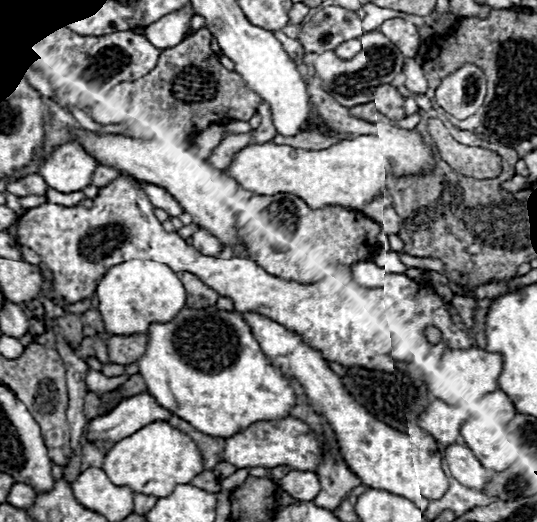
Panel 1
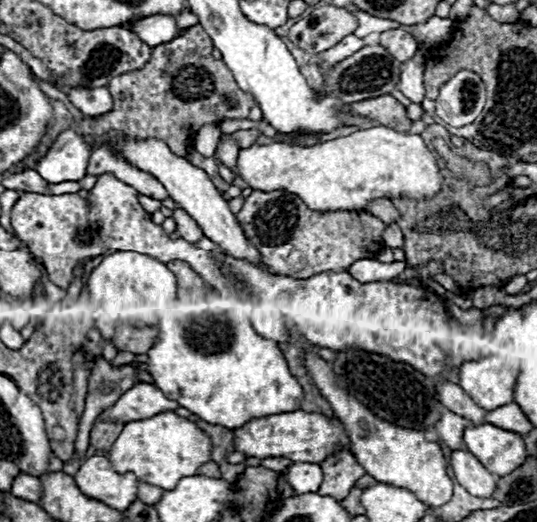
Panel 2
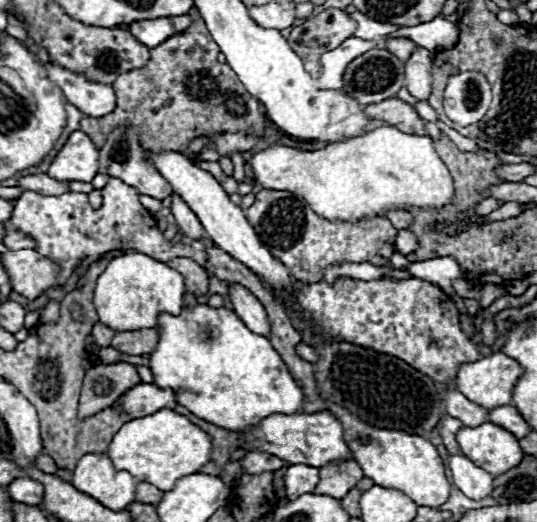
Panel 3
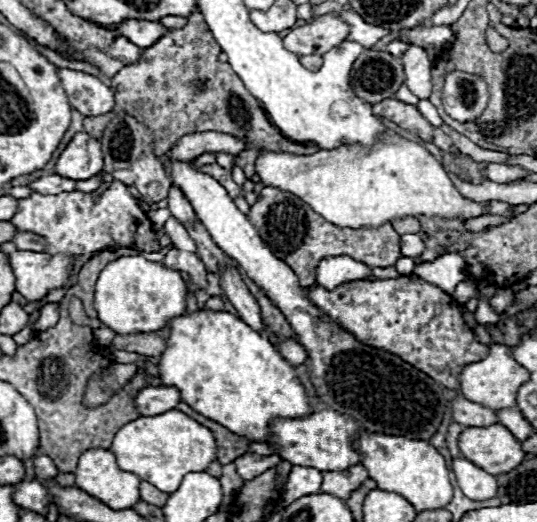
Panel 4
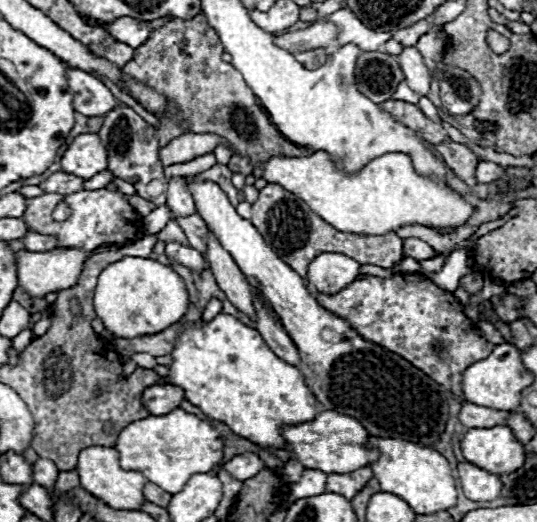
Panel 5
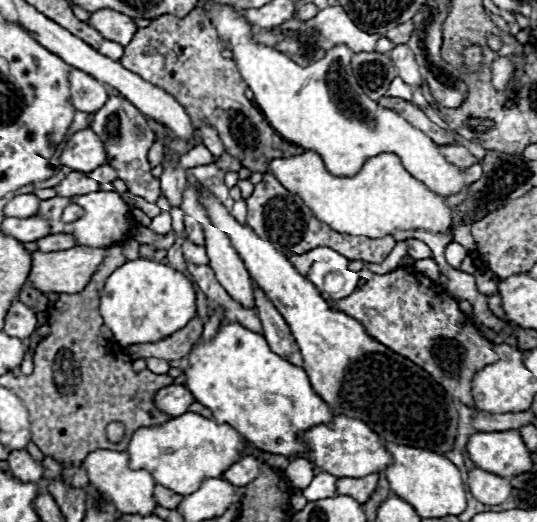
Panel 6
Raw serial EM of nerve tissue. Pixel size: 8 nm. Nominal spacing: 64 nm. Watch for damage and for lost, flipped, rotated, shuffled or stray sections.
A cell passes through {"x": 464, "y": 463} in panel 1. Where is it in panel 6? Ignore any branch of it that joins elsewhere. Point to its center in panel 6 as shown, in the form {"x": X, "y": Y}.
{"x": 488, "y": 489}

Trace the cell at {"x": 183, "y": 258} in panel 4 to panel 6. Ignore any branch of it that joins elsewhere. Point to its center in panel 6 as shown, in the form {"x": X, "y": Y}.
{"x": 193, "y": 252}

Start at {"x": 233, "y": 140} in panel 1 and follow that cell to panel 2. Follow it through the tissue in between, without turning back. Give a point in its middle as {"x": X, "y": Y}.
{"x": 227, "y": 151}

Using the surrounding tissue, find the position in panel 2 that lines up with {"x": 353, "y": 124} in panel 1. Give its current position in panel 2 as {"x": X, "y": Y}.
{"x": 350, "y": 120}

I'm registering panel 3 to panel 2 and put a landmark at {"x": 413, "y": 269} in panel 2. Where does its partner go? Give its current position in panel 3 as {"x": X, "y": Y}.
{"x": 419, "y": 269}

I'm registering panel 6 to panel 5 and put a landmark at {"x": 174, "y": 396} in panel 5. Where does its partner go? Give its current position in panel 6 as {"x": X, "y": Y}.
{"x": 180, "y": 399}

